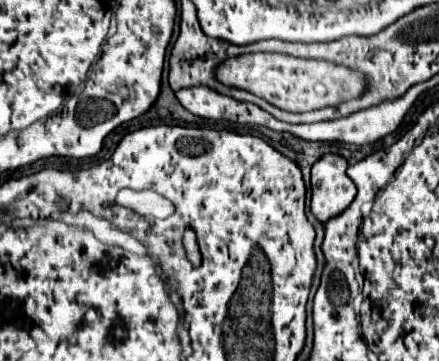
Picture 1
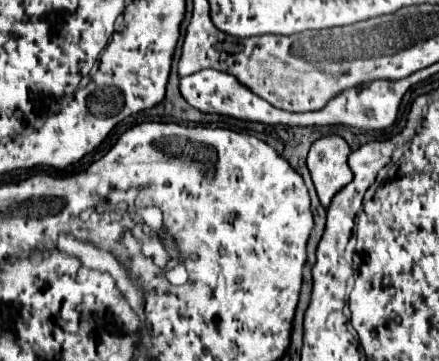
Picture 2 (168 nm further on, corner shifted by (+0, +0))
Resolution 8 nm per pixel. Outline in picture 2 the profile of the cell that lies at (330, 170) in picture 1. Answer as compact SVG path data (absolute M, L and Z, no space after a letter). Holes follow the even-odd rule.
M340 136L320 138L308 152L308 170L324 208L330 206L334 194L338 194L342 186L352 182L352 170L346 162L348 154L350 146Z

